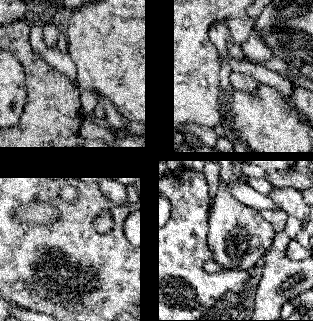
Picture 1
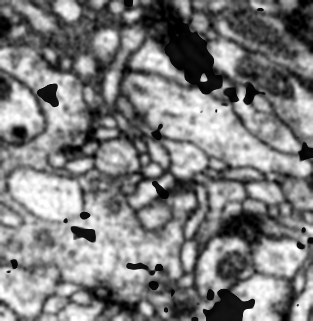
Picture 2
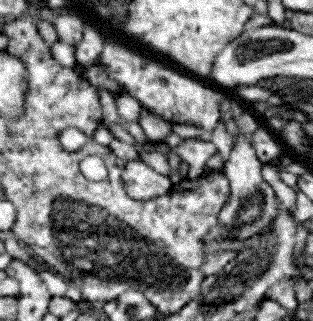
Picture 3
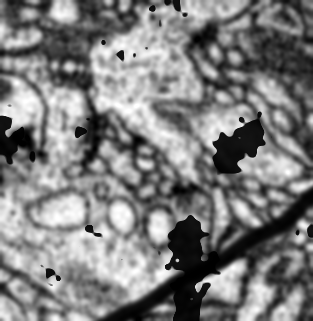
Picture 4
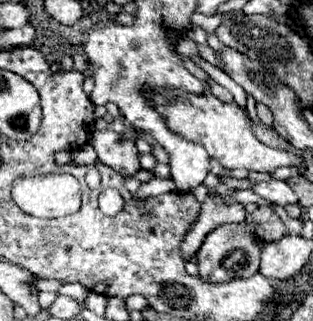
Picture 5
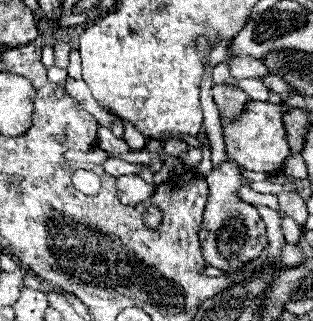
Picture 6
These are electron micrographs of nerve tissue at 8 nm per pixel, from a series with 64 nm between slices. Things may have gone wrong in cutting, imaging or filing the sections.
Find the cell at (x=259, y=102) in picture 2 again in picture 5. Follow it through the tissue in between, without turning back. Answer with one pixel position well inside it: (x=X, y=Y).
(x=264, y=114)

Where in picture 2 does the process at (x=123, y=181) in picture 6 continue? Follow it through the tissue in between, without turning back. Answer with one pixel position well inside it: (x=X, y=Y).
(x=116, y=158)

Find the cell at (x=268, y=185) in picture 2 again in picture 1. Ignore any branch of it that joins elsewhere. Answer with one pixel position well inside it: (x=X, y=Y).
(x=292, y=202)

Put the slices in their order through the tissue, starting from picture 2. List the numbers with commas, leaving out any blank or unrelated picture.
2, 5, 4, 1, 6, 3

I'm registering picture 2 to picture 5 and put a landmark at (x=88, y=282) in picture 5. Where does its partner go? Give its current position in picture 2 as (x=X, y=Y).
(x=94, y=291)

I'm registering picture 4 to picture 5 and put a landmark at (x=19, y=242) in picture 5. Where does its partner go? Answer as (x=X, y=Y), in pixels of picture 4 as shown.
(x=32, y=256)

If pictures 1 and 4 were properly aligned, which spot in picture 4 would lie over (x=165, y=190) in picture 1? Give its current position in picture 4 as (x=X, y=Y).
(x=171, y=204)

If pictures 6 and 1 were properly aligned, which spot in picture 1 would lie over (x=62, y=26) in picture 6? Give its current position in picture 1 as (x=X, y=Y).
(x=50, y=6)

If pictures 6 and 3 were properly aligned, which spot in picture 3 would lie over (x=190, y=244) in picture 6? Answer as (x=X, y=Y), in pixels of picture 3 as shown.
(x=201, y=231)

